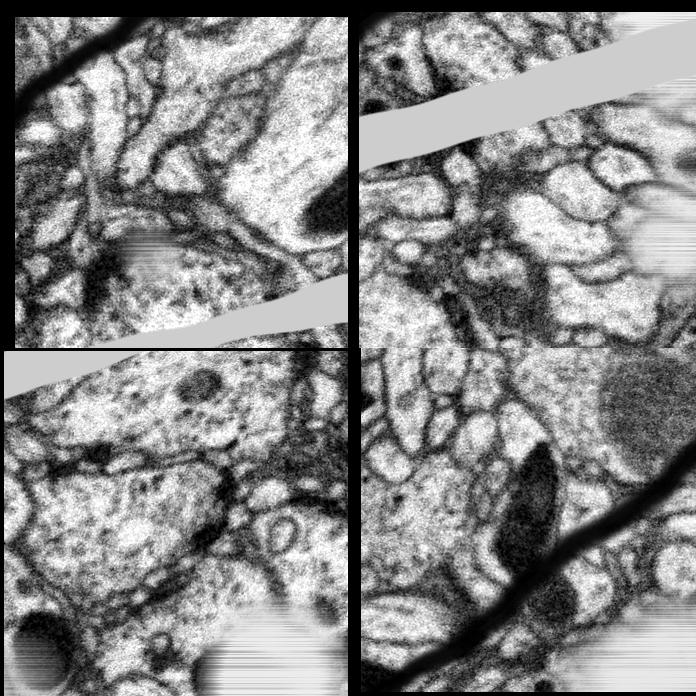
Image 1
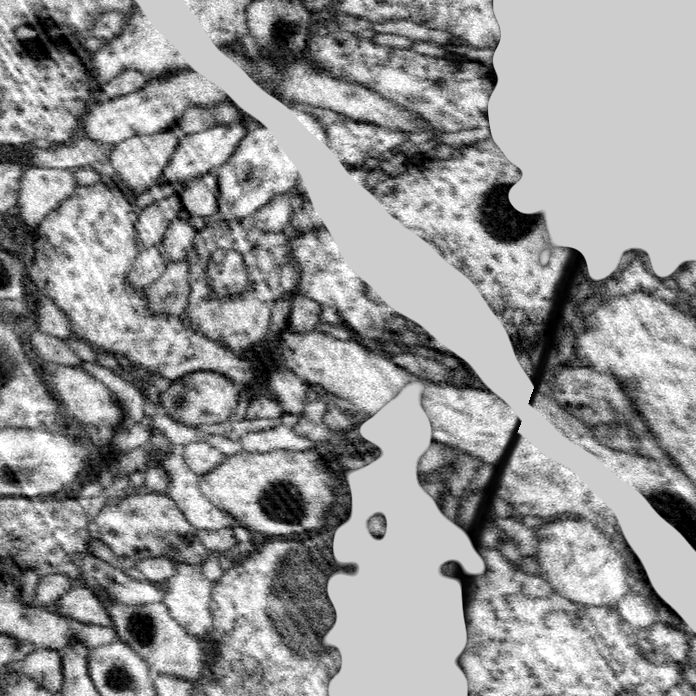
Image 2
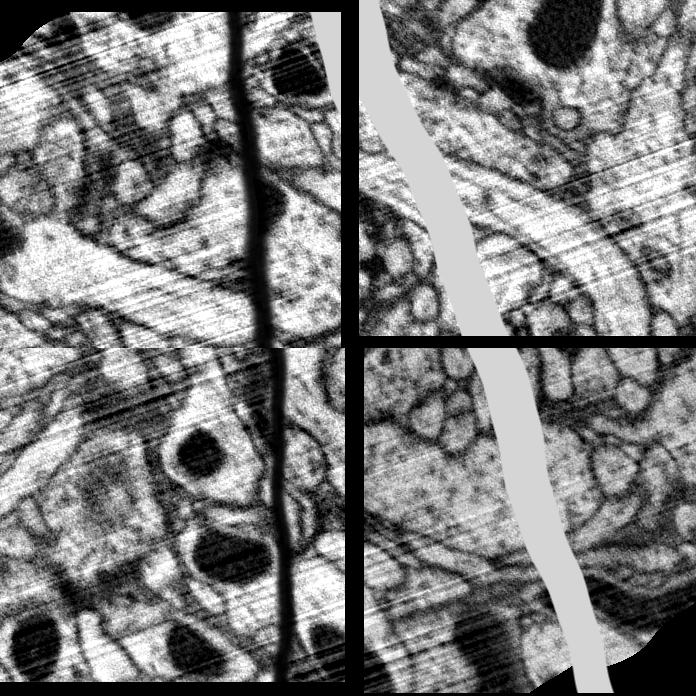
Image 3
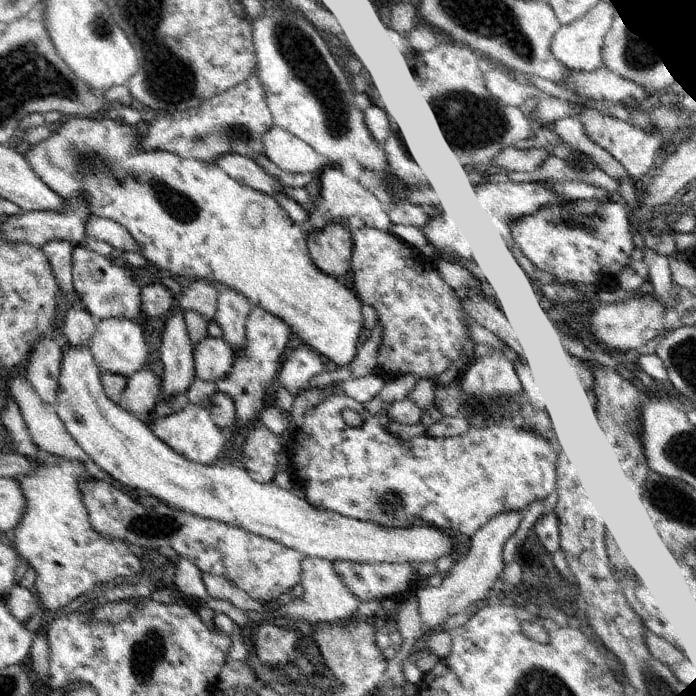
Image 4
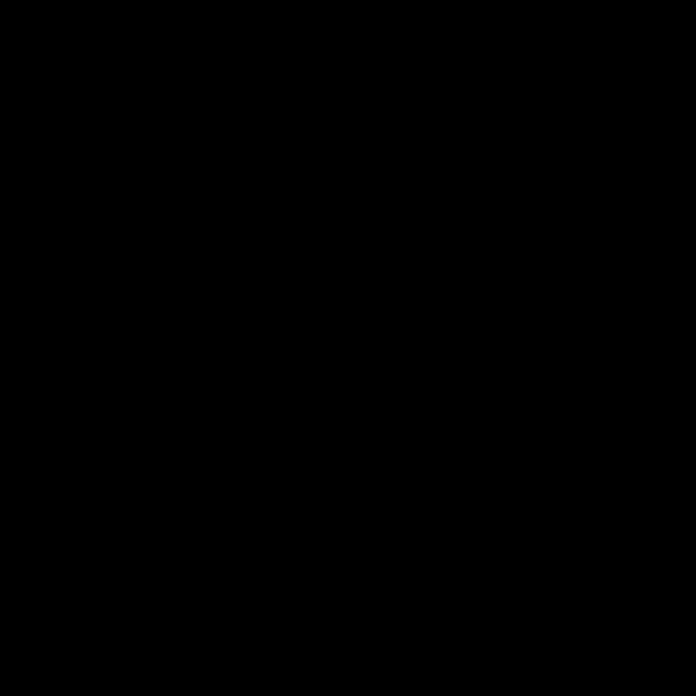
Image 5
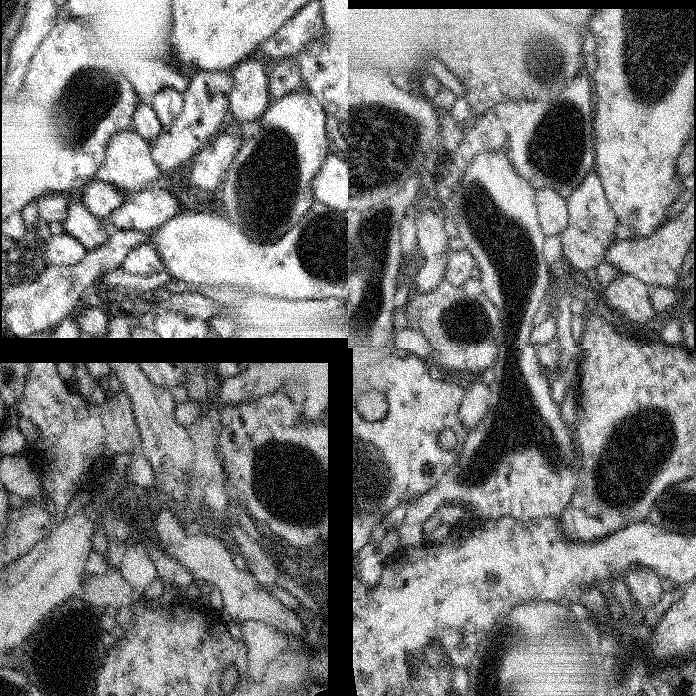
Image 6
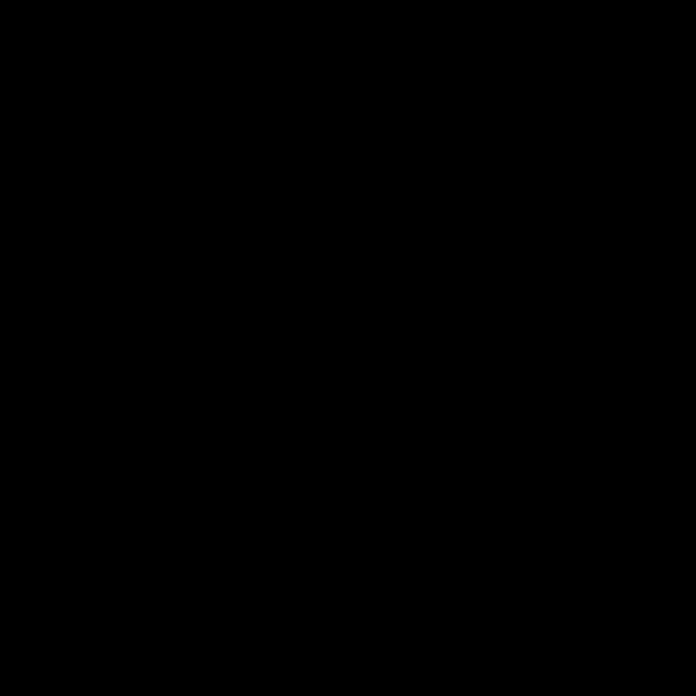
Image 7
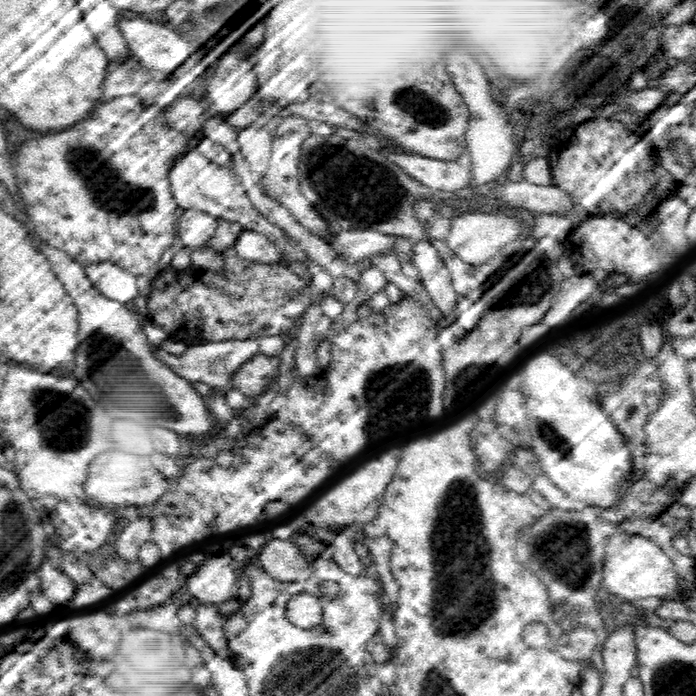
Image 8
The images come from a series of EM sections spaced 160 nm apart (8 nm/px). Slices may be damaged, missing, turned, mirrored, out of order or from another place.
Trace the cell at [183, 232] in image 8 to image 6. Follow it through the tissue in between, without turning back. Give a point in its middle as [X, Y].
[101, 199]

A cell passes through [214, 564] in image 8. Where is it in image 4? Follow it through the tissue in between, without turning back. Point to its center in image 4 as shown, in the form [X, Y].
[499, 82]

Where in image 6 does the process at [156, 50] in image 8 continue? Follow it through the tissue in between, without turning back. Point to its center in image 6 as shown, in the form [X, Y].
[250, 99]

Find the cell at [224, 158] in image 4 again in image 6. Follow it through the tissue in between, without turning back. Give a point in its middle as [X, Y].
[591, 221]

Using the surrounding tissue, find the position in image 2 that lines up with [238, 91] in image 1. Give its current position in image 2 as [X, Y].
[600, 440]

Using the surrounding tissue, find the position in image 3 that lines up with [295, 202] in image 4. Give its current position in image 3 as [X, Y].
[338, 498]

